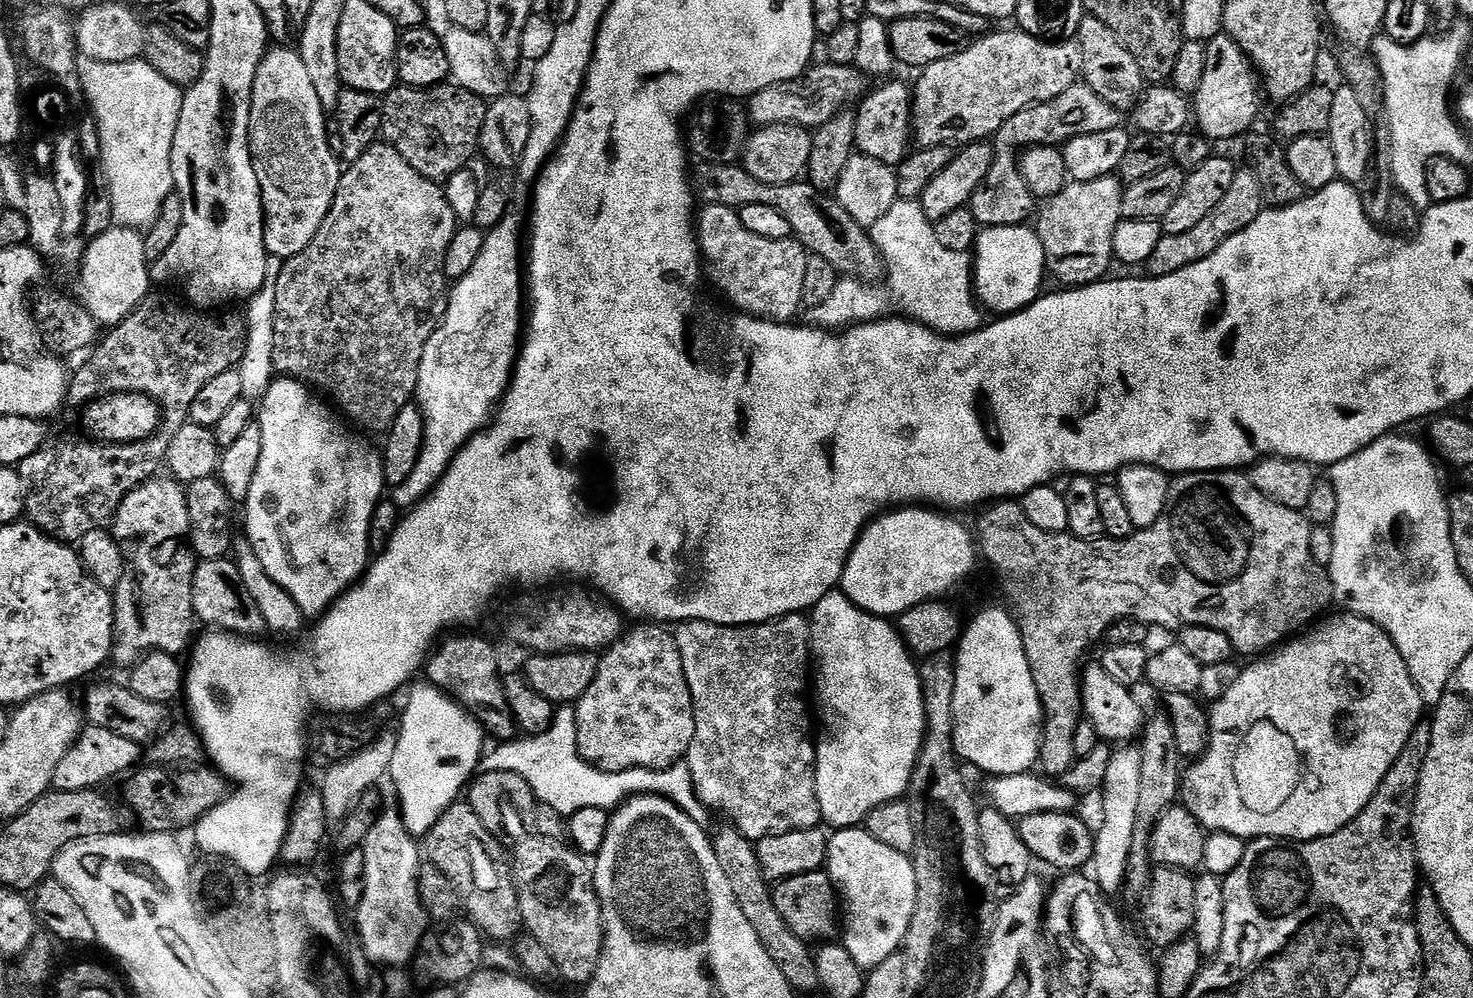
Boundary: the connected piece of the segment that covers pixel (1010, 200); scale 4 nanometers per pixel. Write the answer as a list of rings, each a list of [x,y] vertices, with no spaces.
[[[1083,82],[1070,86],[1070,90],[1062,90],[1058,98],[1050,98],[1014,114],[1010,122],[1006,122],[996,131],[990,174],[982,178],[982,186],[978,186],[978,190],[972,195],[970,207],[974,218],[984,228],[1024,224],[1027,216],[1033,215],[1034,197],[1020,173],[1018,154],[1026,148],[1055,148],[1075,136],[1102,134],[1102,130],[1114,130],[1121,127],[1120,116],[1121,109],[1111,108],[1109,104],[1102,102],[1102,98],[1098,98],[1098,94],[1094,94],[1094,90],[1090,90],[1090,86]]]

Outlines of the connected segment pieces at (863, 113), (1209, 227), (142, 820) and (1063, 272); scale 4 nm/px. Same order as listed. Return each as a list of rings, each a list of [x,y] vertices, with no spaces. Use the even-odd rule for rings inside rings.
[[[892,80],[867,93],[859,101],[856,114],[856,152],[880,163],[898,166],[904,161],[914,140],[912,131],[912,93],[900,80]]]
[[[1238,170],[1234,174],[1234,183],[1230,185],[1230,190],[1226,190],[1226,198],[1194,226],[1194,230],[1186,230],[1186,234],[1161,235],[1158,246],[1154,246],[1154,254],[1150,254],[1146,265],[1147,275],[1155,278],[1158,276],[1169,276],[1178,274],[1178,270],[1186,270],[1186,266],[1194,266],[1194,262],[1202,262],[1222,246],[1234,234],[1246,230],[1254,218],[1258,218],[1260,212],[1266,208],[1266,193],[1260,189],[1260,179],[1250,170]]]
[[[144,766],[133,771],[123,784],[125,800],[123,803],[131,815],[132,812],[136,815],[136,820],[141,824],[144,832],[180,834],[183,828],[191,829],[199,824],[200,819],[207,812],[217,808],[230,795],[229,781],[225,780],[212,766],[187,770]]]
[[[1115,175],[1094,178],[1094,182],[1070,182],[1054,198],[1043,201],[1044,208],[1034,220],[1042,250],[1046,254],[1047,271],[1065,289],[1085,288],[1088,284],[1099,284],[1109,275],[1108,267],[1114,264],[1114,230],[1118,230],[1122,219],[1122,194],[1124,188]]]

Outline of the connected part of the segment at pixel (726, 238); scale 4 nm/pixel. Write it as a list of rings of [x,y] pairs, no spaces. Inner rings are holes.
[[[704,204],[699,209],[698,219],[694,224],[694,231],[696,233],[696,241],[700,243],[700,254],[703,263],[706,265],[706,276],[712,279],[712,284],[729,300],[731,307],[735,309],[737,313],[745,316],[757,316],[760,320],[775,320],[777,322],[792,322],[797,318],[796,315],[801,315],[802,309],[804,308],[804,299],[802,298],[802,286],[804,285],[806,275],[806,262],[808,261],[810,252],[809,249],[805,248],[799,240],[795,238],[789,238],[786,240],[775,240],[774,238],[761,238],[758,234],[750,234],[750,230],[746,230],[746,226],[742,226],[742,218],[740,217],[737,209],[731,208],[730,206],[718,206],[717,204]]]

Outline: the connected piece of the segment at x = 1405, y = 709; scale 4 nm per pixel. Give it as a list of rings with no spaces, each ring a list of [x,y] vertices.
[[[1339,615],[1333,620],[1325,619],[1320,622],[1325,624],[1317,623],[1309,627],[1303,634],[1279,645],[1271,654],[1249,663],[1252,664],[1249,668],[1241,667],[1236,681],[1227,685],[1220,699],[1211,705],[1208,717],[1208,749],[1193,763],[1196,764],[1193,768],[1191,765],[1185,771],[1182,781],[1183,807],[1188,808],[1190,814],[1194,814],[1194,818],[1198,818],[1200,825],[1209,833],[1234,834],[1245,842],[1259,840],[1261,836],[1285,842],[1303,842],[1317,840],[1342,830],[1342,826],[1358,818],[1366,802],[1374,798],[1374,790],[1378,790],[1382,778],[1386,778],[1390,766],[1394,766],[1398,754],[1402,754],[1402,746],[1406,746],[1410,734],[1414,734],[1414,730],[1421,724],[1423,716],[1420,715],[1426,711],[1426,705],[1418,694],[1418,686],[1414,686],[1414,678],[1410,678],[1410,670],[1402,654],[1398,654],[1398,646],[1394,646],[1392,639],[1374,622],[1361,616]]]

